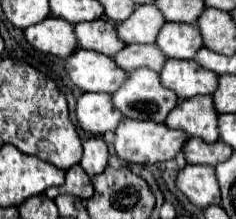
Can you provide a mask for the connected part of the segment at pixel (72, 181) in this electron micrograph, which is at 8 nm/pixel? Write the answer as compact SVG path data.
M72 165L68 171L66 171L66 181L60 185L60 187L50 187L46 191L46 195L50 195L52 199L60 193L70 193L70 195L76 195L80 199L88 199L92 195L92 181L90 177L82 171L80 165Z

